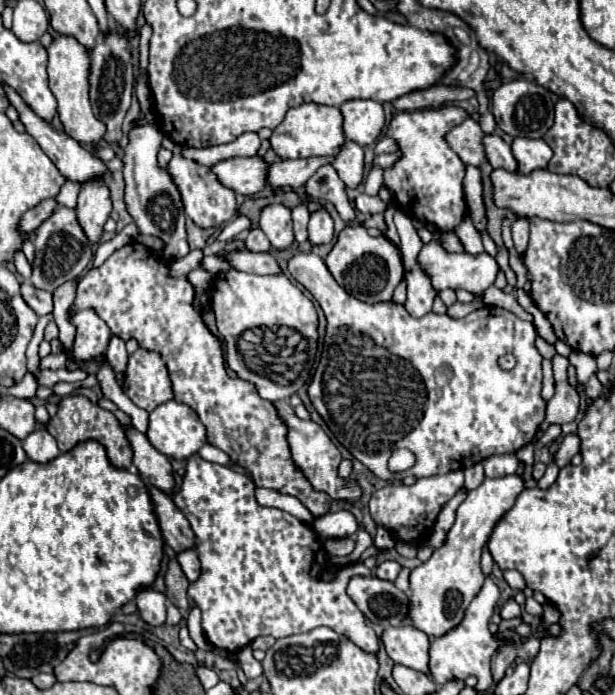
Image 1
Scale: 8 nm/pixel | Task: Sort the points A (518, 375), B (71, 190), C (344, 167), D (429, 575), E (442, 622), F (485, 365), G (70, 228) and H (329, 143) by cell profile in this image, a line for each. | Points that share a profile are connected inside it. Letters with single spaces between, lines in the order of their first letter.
A F
B
C
D E
G
H

